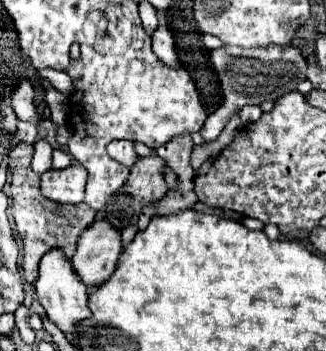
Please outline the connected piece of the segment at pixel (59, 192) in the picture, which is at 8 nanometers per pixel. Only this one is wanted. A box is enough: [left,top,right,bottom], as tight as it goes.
[40,165,88,203]

